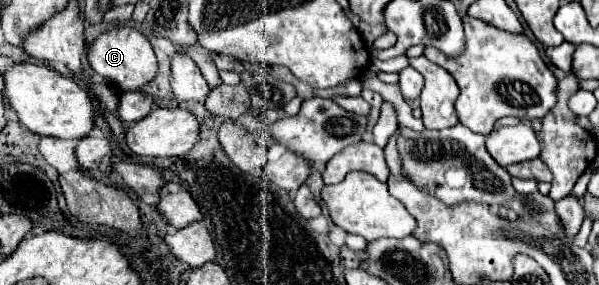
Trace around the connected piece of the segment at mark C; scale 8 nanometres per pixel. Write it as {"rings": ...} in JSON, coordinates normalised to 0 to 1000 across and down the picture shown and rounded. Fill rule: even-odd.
{"rings":[[[202,84],[169,119],[145,175],[145,211],[152,239],[185,288],[199,323],[232,323],[242,295],[262,267],[262,204],[249,140],[219,84]]]}

